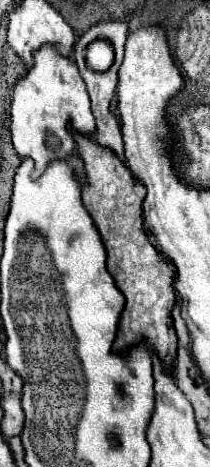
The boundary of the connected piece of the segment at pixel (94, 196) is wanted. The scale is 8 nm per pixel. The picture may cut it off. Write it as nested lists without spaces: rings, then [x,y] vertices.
[[[75,134],[77,154],[85,162],[87,184],[83,186],[83,204],[91,214],[105,250],[107,250],[107,270],[115,278],[117,288],[125,296],[125,310],[121,314],[119,332],[113,344],[115,352],[127,350],[143,340],[153,346],[157,356],[171,364],[177,356],[177,336],[173,328],[171,308],[175,304],[173,276],[175,270],[169,266],[167,258],[159,258],[159,252],[149,242],[143,228],[143,186],[131,178],[131,170],[123,160],[115,156],[113,150],[105,150],[91,138],[83,134]]]

